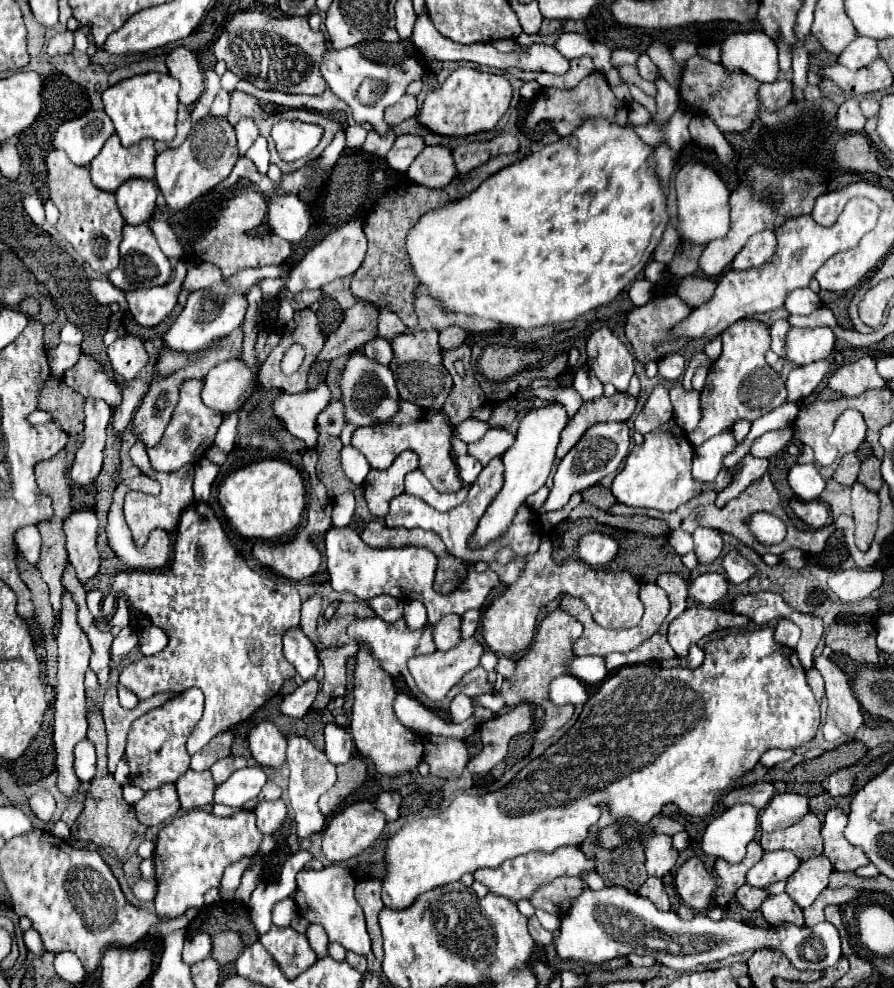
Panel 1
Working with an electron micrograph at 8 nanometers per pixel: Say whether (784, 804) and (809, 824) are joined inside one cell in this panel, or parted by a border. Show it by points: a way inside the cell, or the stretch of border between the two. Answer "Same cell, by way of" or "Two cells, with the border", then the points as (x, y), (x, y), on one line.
Two cells, with the border (763, 833), (787, 829), (798, 823), (804, 815), (810, 812)

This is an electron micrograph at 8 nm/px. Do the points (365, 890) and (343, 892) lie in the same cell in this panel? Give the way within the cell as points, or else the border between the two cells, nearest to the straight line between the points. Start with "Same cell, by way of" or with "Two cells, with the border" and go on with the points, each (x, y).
Two cells, with the border (358, 879), (355, 888), (355, 898), (365, 915), (372, 952)

